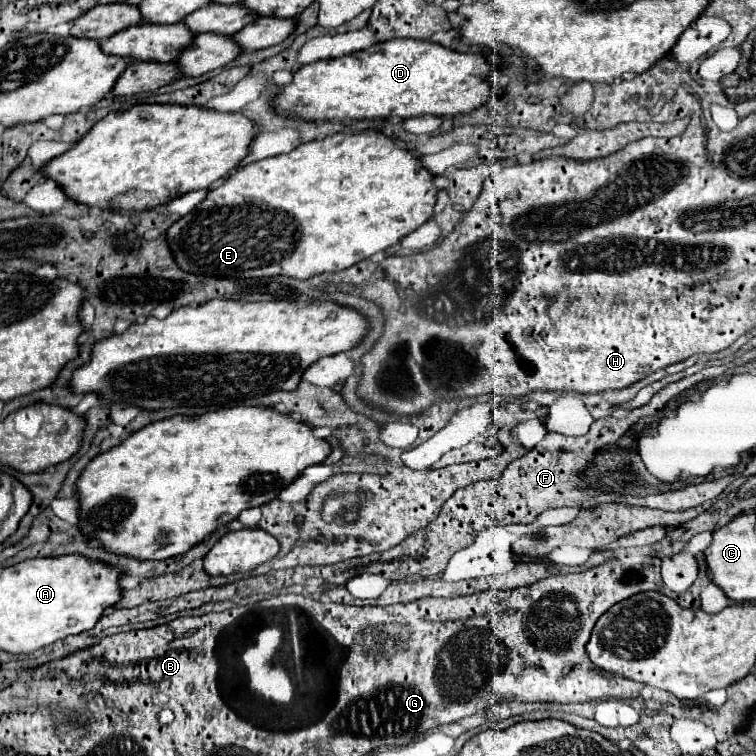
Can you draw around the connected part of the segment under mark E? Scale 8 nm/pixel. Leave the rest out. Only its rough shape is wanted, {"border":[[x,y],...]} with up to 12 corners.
{"border":[[377,128],[247,164],[169,228],[185,272],[341,272],[441,188]]}

